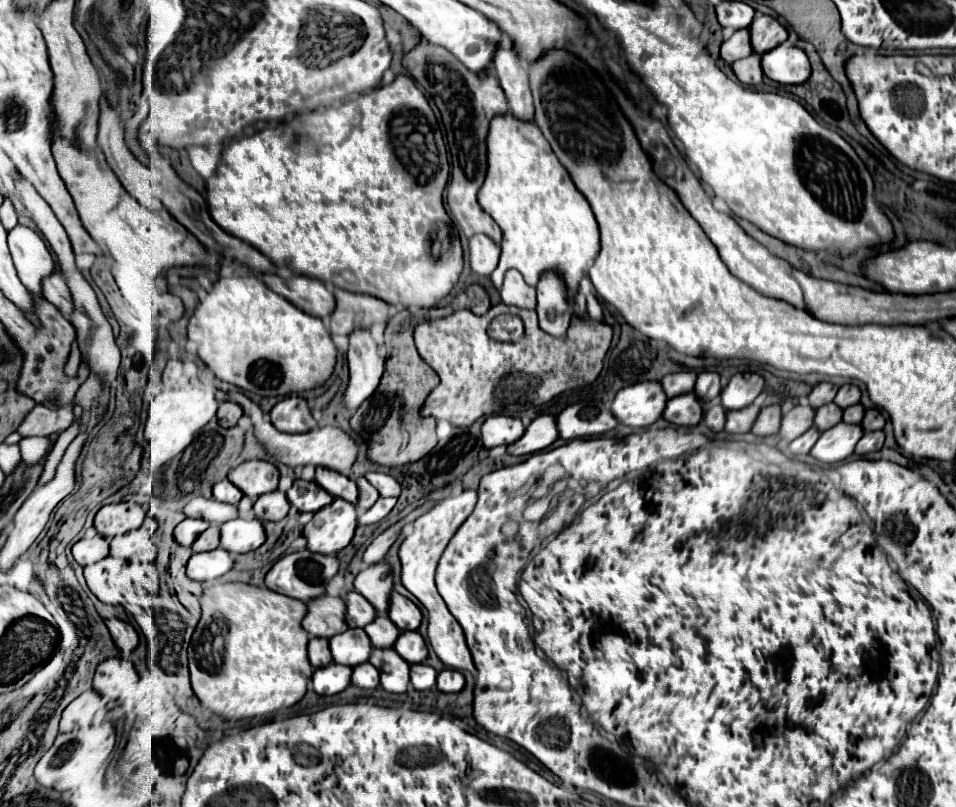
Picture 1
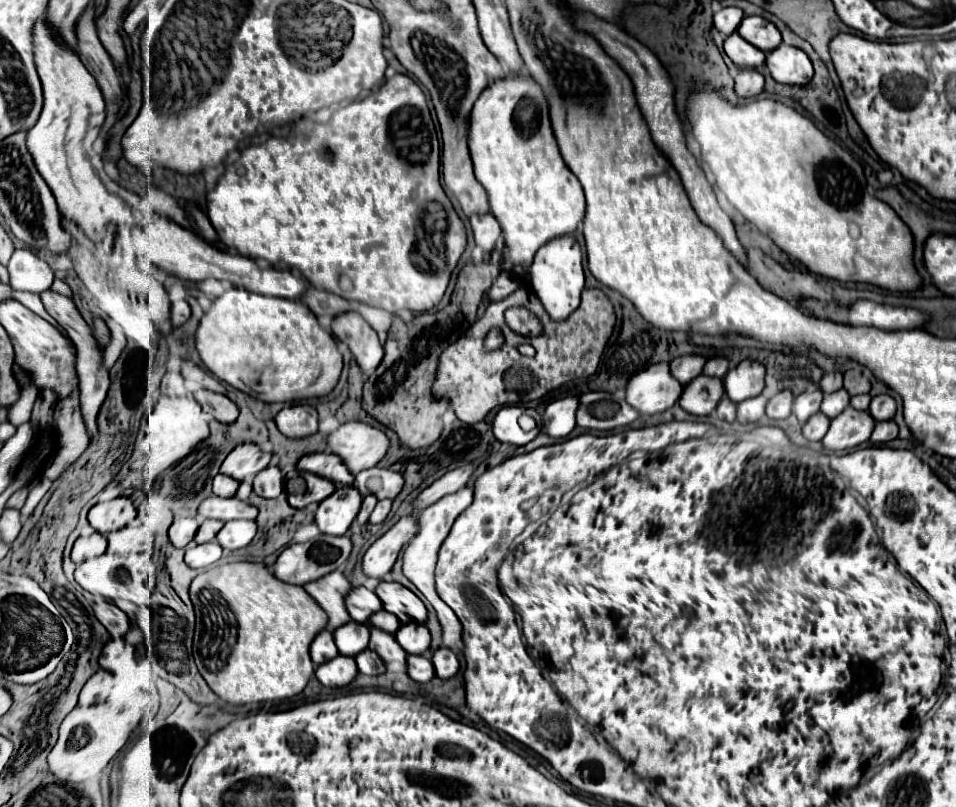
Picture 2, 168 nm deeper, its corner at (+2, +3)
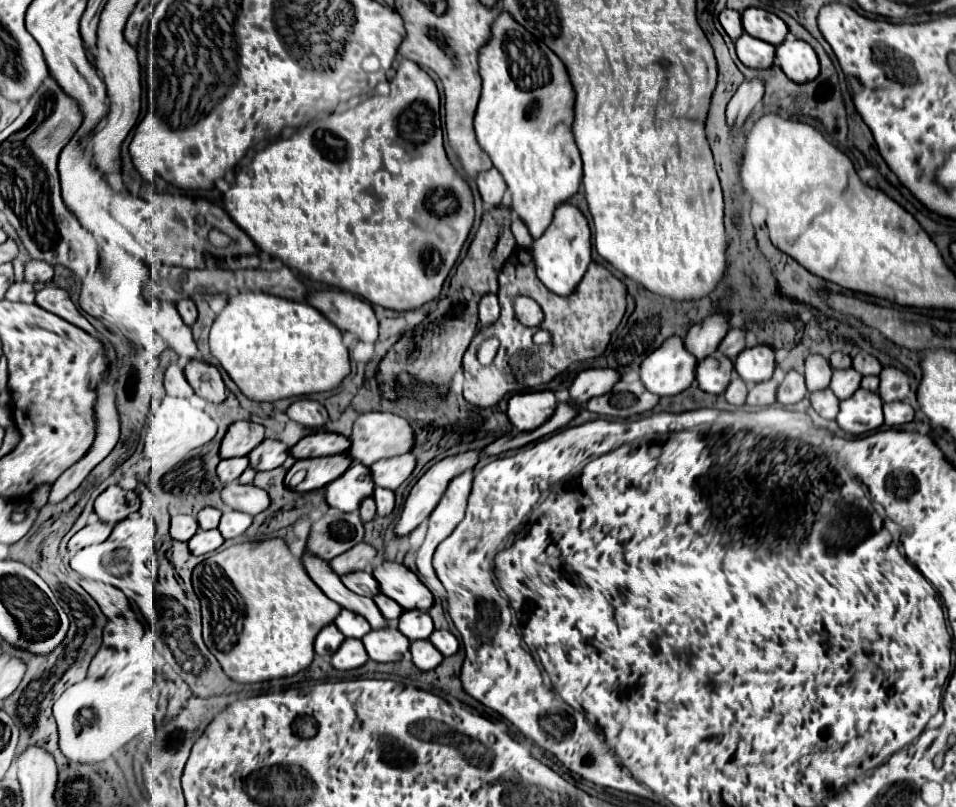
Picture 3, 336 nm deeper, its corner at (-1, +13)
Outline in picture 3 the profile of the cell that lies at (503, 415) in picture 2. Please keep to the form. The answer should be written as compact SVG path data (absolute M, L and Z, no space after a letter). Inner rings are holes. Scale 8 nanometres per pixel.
M553 391L515 393L509 399L507 415L519 431L533 431L553 415L555 405L557 405L557 399Z

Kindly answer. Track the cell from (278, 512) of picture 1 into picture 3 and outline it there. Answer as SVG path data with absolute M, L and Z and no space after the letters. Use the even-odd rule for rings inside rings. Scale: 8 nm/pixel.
M265 437L263 443L259 443L257 449L249 453L249 461L255 471L267 471L267 469L275 469L283 465L287 455L289 455L289 449L283 441Z

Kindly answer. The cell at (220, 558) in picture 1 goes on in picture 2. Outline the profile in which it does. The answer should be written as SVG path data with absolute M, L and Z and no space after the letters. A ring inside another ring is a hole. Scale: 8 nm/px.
M216 541L186 549L186 563L194 569L206 569L206 567L218 563L220 557L222 557L222 547Z

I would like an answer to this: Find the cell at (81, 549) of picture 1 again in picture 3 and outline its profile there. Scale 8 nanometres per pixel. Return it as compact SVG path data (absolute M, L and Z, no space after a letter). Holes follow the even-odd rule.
M99 521L99 523L95 523L95 525L83 527L81 531L77 531L77 533L69 539L69 545L67 545L69 553L73 555L73 553L77 553L79 549L83 549L83 547L87 547L87 545L103 543L103 541L109 537L111 529L113 529L113 527L107 525L107 523L103 523L103 521Z

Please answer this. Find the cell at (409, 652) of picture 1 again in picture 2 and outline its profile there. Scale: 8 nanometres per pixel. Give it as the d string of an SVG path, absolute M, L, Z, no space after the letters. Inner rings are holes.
M406 623L394 633L400 647L410 655L422 655L430 647L430 633L422 623Z

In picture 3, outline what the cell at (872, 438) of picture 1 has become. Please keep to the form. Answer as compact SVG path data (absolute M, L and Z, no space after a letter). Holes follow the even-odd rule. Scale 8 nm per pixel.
M903 401L885 403L883 413L885 413L885 427L899 427L903 423L913 421L913 417L915 417L913 407L909 403L903 403Z

